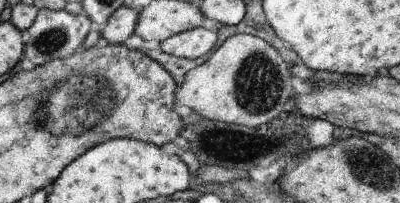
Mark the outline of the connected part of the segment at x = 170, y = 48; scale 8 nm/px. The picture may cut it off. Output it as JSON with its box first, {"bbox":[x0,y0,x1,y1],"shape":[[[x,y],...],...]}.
{"bbox":[160,24,216,58],"shape":[[[206,24],[202,28],[182,32],[176,36],[170,36],[160,42],[160,50],[168,56],[180,56],[180,58],[198,58],[204,56],[208,50],[212,50],[216,42],[216,26]]]}

